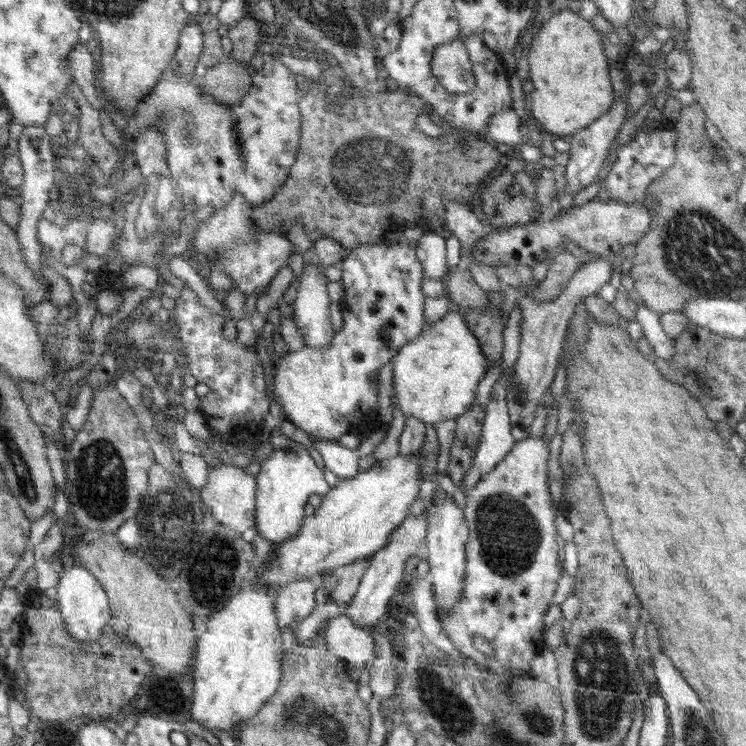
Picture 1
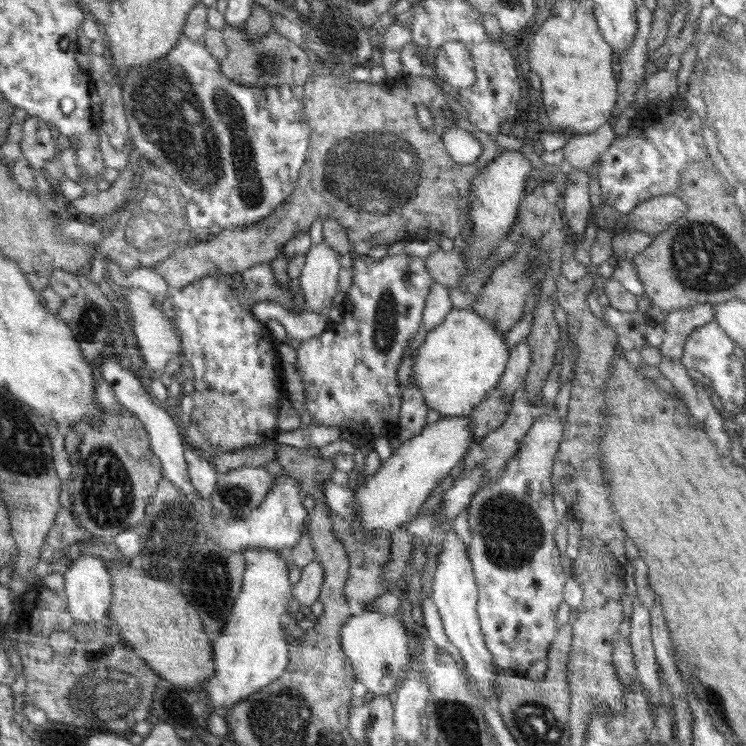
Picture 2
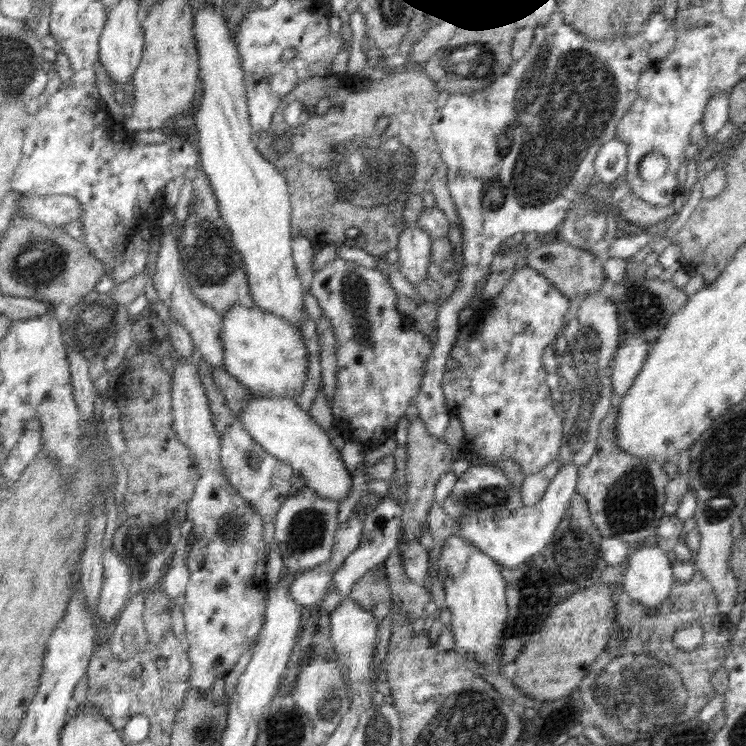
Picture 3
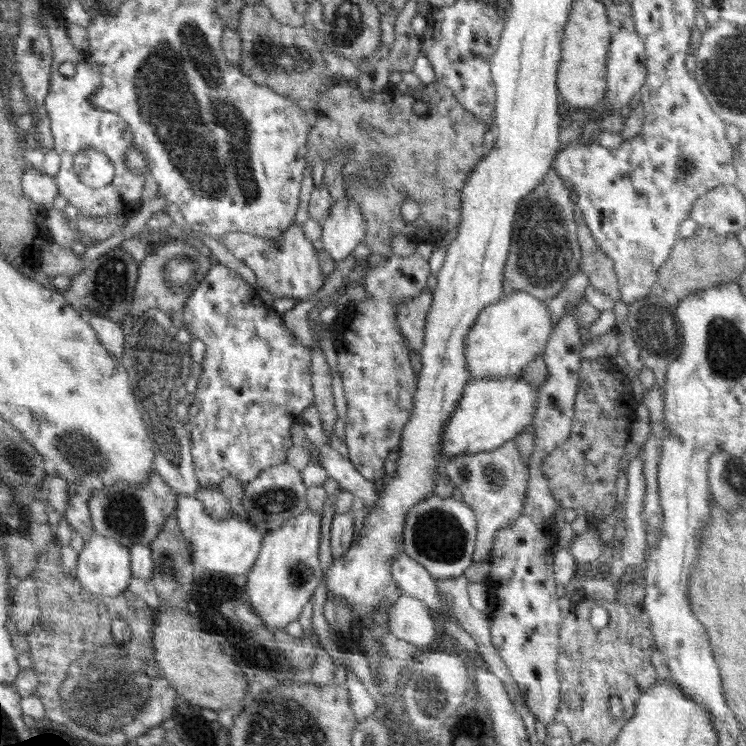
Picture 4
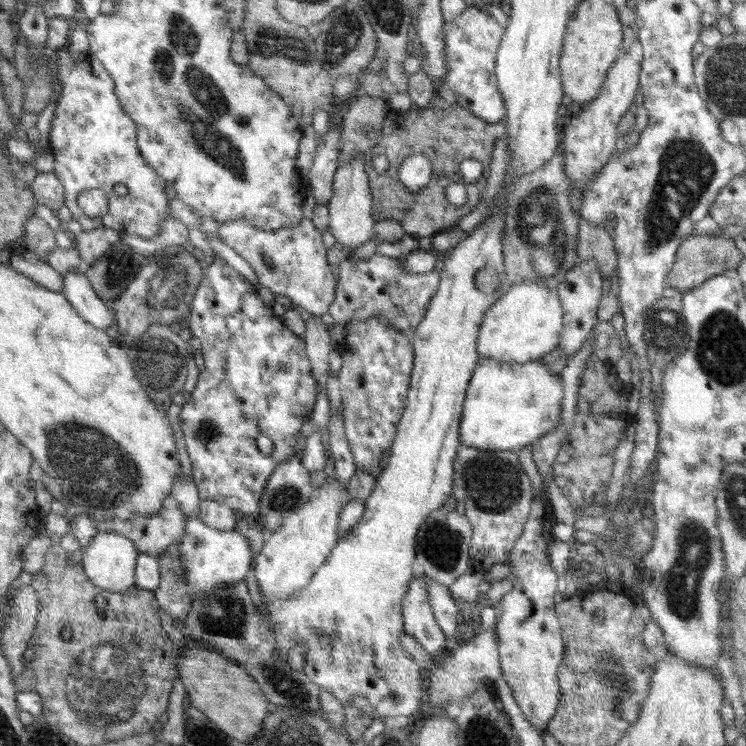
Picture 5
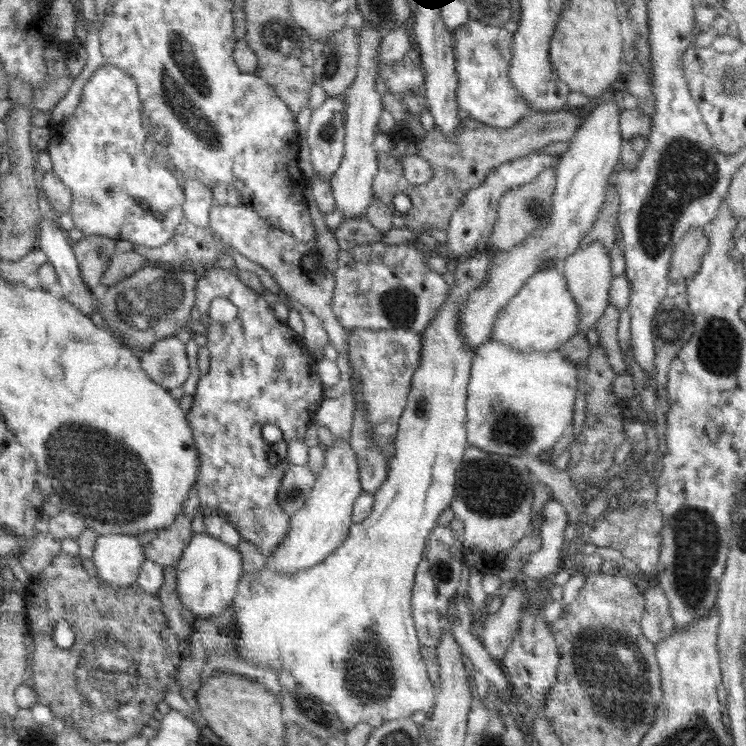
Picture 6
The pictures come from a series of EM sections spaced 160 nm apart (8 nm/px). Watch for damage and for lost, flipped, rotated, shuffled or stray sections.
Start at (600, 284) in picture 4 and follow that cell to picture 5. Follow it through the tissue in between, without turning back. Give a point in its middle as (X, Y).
(595, 243)

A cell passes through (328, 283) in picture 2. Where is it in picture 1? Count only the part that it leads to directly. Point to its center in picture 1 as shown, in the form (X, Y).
(310, 310)

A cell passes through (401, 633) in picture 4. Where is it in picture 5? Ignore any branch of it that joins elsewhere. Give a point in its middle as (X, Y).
(419, 622)

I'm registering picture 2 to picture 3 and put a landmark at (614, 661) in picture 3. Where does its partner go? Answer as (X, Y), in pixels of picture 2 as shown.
(131, 661)

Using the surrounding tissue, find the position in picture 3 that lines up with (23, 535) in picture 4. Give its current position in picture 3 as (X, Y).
(722, 535)

